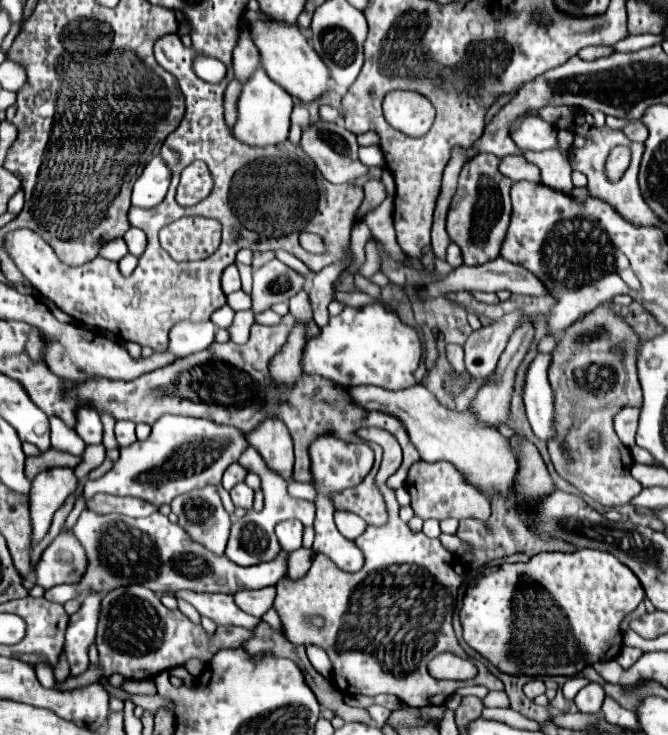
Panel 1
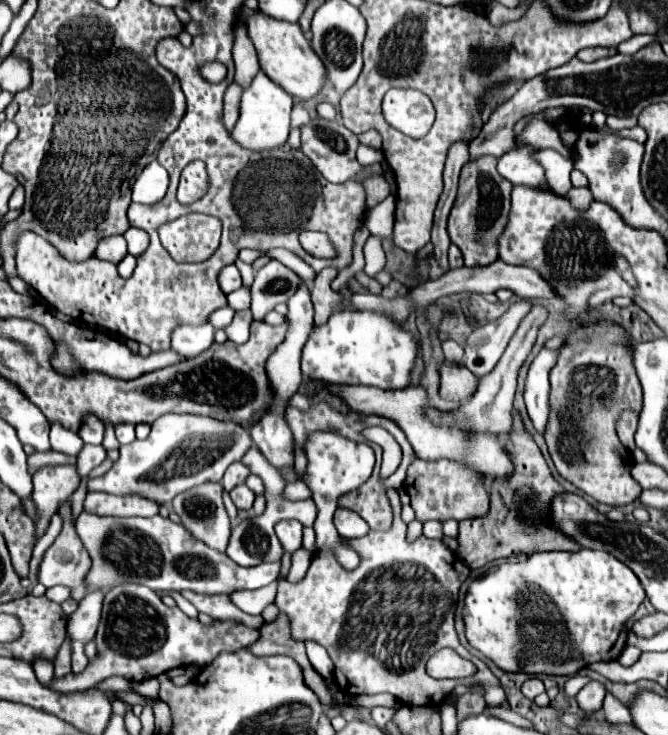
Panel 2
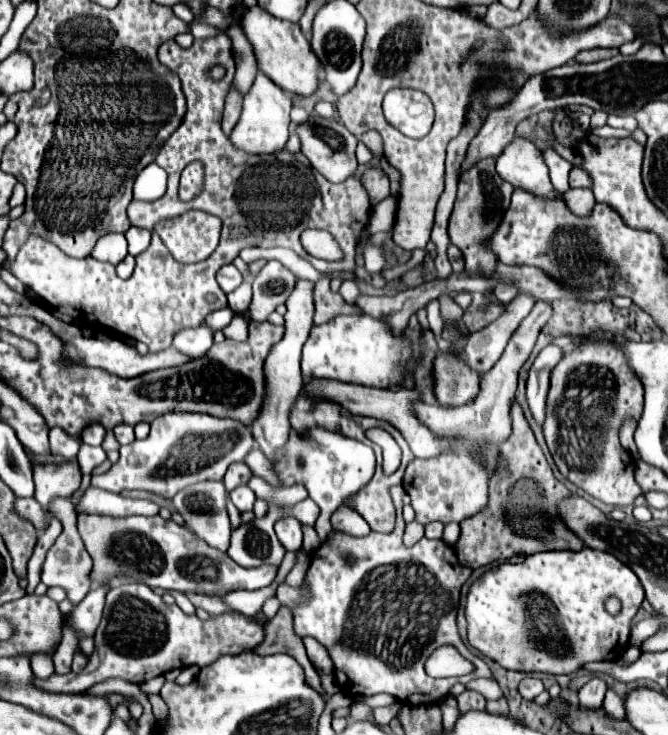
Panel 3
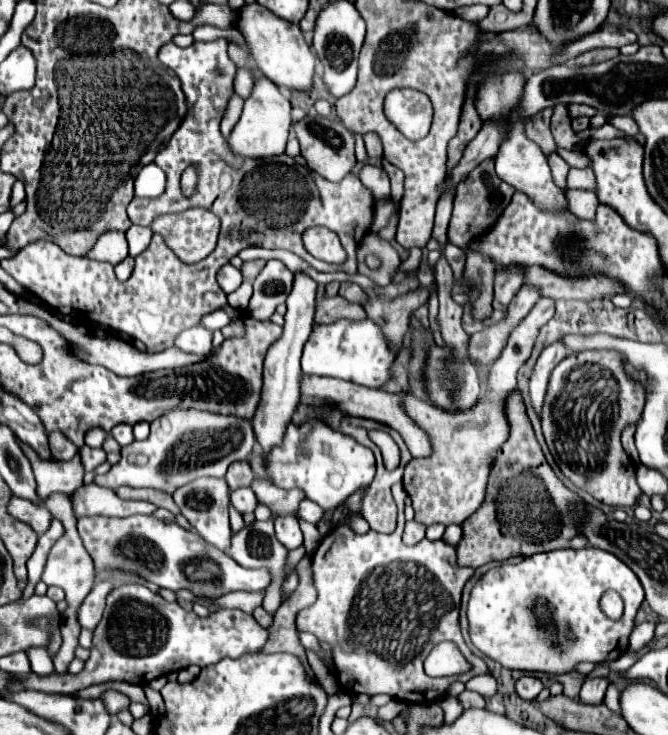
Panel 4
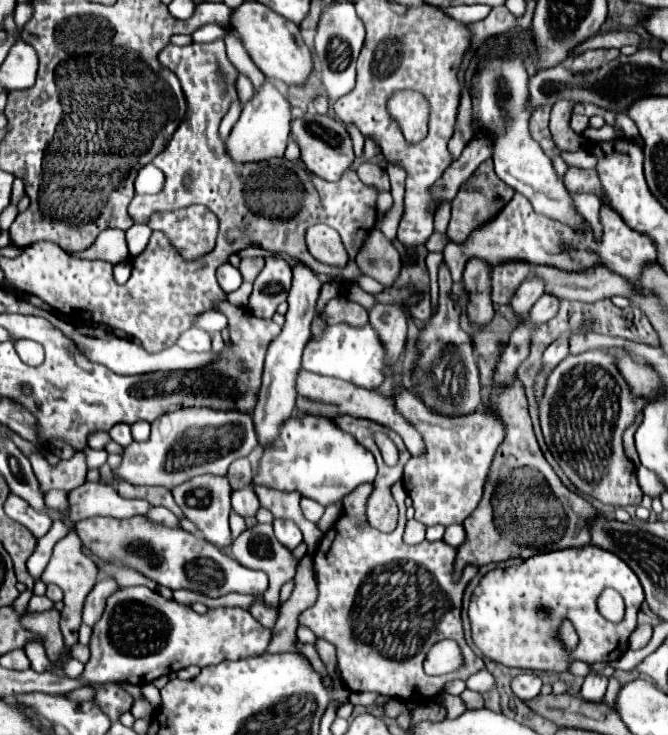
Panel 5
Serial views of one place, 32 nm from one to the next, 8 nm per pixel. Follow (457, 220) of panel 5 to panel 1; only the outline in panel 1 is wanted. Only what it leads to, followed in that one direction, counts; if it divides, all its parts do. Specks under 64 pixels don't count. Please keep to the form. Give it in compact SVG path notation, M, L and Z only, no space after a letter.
M478 154L468 160L460 172L458 190L452 200L446 230L454 244L460 246L464 264L478 266L486 264L500 254L500 240L508 228L510 220L510 188L512 182L498 172L500 158L492 154Z

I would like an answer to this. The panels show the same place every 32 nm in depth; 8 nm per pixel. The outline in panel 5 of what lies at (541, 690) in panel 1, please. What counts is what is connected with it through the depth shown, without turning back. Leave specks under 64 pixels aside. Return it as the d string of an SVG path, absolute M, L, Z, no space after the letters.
M518 674L512 678L510 682L512 692L516 698L520 700L532 700L534 696L538 696L541 692L543 682L536 674Z

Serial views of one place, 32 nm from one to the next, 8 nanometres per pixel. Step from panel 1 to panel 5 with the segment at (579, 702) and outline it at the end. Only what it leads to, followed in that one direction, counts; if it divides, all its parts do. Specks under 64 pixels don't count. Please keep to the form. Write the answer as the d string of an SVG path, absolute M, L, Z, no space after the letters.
M588 674L584 678L584 684L582 684L582 698L590 700L590 702L600 702L604 698L604 692L606 692L606 686L608 686L608 678L606 676L600 676L600 674Z

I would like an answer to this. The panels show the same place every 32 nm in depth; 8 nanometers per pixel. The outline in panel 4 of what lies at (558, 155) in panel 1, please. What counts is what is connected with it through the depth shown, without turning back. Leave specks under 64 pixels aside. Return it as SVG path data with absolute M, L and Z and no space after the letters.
M550 154L548 158L550 158L550 164L552 164L552 176L556 176L556 182L562 184L562 188L566 188L564 180L566 180L566 174L568 174L570 166L558 154Z

